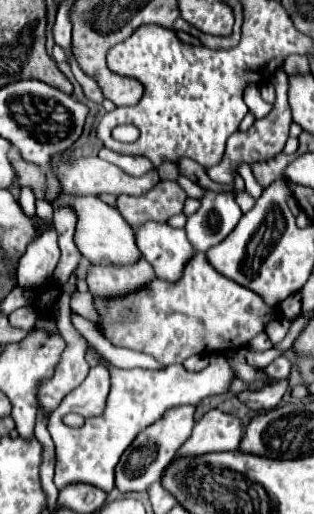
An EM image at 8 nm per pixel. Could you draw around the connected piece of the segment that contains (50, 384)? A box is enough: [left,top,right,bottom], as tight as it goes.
[35,275,89,435]

